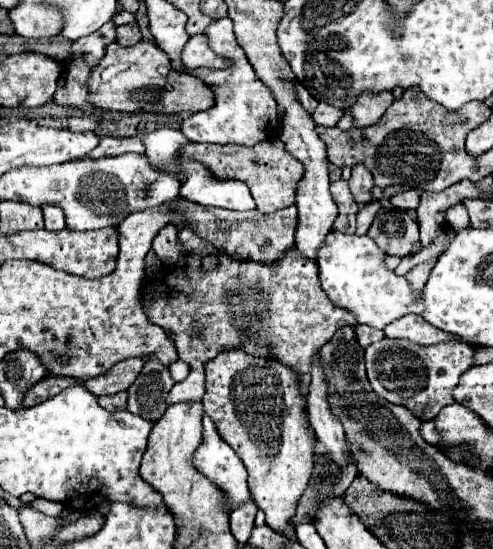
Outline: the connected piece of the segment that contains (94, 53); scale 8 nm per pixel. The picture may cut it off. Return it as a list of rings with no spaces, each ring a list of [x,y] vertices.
[[[114,20],[106,22],[106,24],[102,26],[102,30],[96,30],[96,32],[90,34],[90,36],[84,36],[84,38],[74,40],[74,42],[72,42],[72,52],[70,52],[70,56],[68,56],[64,62],[60,62],[62,72],[60,72],[58,88],[56,88],[56,94],[54,94],[52,100],[54,100],[56,104],[60,104],[60,106],[78,108],[78,110],[84,112],[84,116],[70,116],[70,118],[68,118],[68,128],[70,128],[70,130],[78,130],[78,132],[82,132],[82,130],[94,130],[94,128],[98,126],[98,122],[100,122],[100,116],[94,114],[98,108],[94,108],[94,106],[90,104],[90,100],[88,100],[88,78],[90,78],[92,68],[102,60],[106,46],[112,44],[112,42],[116,42],[116,24],[114,24]]]

